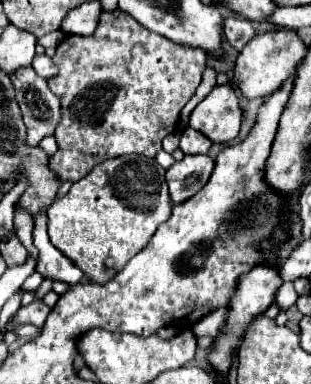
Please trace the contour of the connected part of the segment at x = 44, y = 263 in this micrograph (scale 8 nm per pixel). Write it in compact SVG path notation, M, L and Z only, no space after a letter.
M39 216L37 222L35 222L33 242L39 248L39 262L37 262L37 268L35 268L37 272L41 272L49 280L61 280L69 286L83 280L83 272L49 242L47 218L45 216Z

